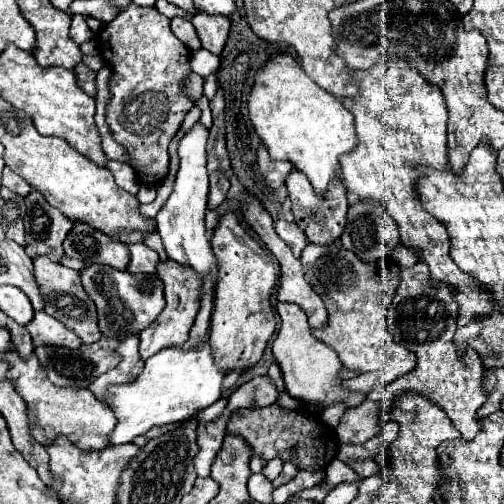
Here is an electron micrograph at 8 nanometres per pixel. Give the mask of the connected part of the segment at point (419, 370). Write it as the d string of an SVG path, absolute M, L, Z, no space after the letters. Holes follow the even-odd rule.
M421 261L415 267L403 269L397 295L387 309L387 327L395 341L399 341L403 347L417 355L417 367L409 375L383 387L381 401L363 401L359 407L345 411L337 427L339 441L365 443L367 439L377 435L380 432L379 413L385 417L393 401L407 391L415 391L429 399L433 405L441 407L465 441L471 441L481 433L481 421L477 419L477 411L485 403L483 363L473 349L467 349L463 357L457 353L453 343L455 323L457 303L453 299L453 291L445 283L433 281L429 275L429 267ZM373 413L375 417L371 416Z

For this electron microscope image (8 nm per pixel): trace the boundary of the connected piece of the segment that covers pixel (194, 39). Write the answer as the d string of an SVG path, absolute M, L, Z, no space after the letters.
M173 17L171 19L171 31L191 51L201 49L201 41L199 41L199 37L195 33L195 27L193 27L193 23L191 23L189 17Z

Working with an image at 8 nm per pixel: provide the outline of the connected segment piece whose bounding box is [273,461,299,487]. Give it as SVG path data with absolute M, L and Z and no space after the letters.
M285 461L285 463L283 463L283 469L281 469L281 473L279 473L279 477L273 481L273 487L279 487L279 485L283 485L283 483L289 483L289 481L297 475L297 471L299 471L297 465Z

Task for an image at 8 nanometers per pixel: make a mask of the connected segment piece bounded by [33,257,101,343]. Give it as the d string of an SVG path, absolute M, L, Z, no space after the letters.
M35 257L33 259L33 273L41 291L41 297L45 301L45 313L59 319L63 325L67 325L71 331L75 331L83 343L93 343L101 337L97 327L97 313L93 301L87 297L87 293L81 287L79 273L73 269L63 267L61 263L51 261L49 257Z

